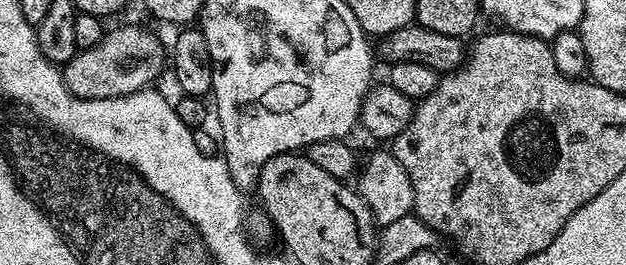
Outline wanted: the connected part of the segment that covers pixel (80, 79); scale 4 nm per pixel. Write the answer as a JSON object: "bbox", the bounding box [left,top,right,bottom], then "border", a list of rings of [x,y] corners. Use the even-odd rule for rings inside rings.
{"bbox":[61,27,168,99],"border":[[[114,27],[92,49],[79,51],[61,68],[62,80],[81,99],[115,99],[147,90],[163,74],[168,51],[146,27]]]}

